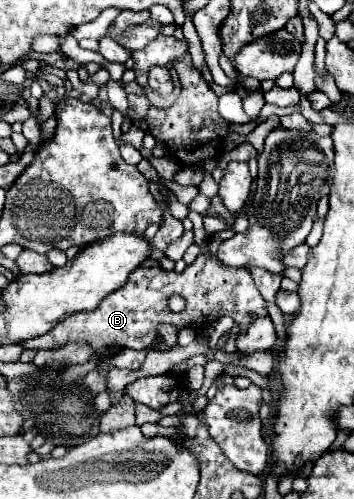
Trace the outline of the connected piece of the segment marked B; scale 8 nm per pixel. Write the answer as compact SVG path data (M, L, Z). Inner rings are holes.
M198 255L198 259L188 265L182 273L164 271L160 267L136 269L130 273L124 287L112 291L102 299L102 303L94 311L74 313L60 321L52 331L42 337L24 341L26 349L52 349L56 343L70 341L88 341L94 349L100 349L110 343L118 343L128 349L160 349L166 345L158 341L158 325L170 323L178 331L188 325L200 325L204 331L218 317L232 317L240 325L240 333L246 333L250 323L258 317L266 317L266 301L254 285L252 275L246 269L236 269L222 265L216 257ZM172 295L182 295L186 299L186 307L180 313L170 311L168 299Z

